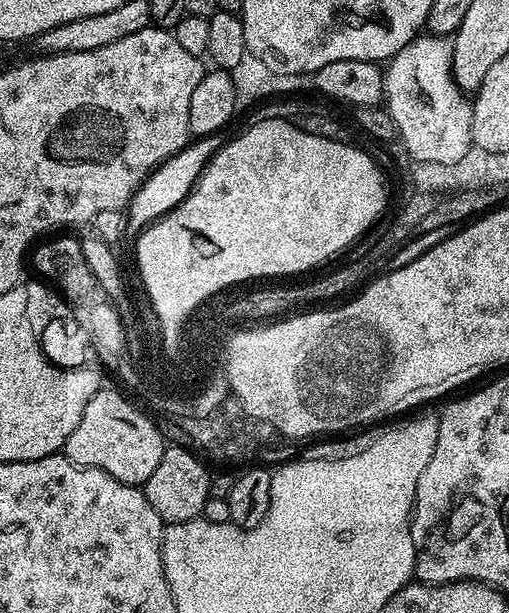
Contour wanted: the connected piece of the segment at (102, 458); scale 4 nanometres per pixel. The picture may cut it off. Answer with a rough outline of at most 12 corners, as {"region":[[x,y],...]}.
{"region":[[101,387],[62,453],[143,486],[166,441]]}

